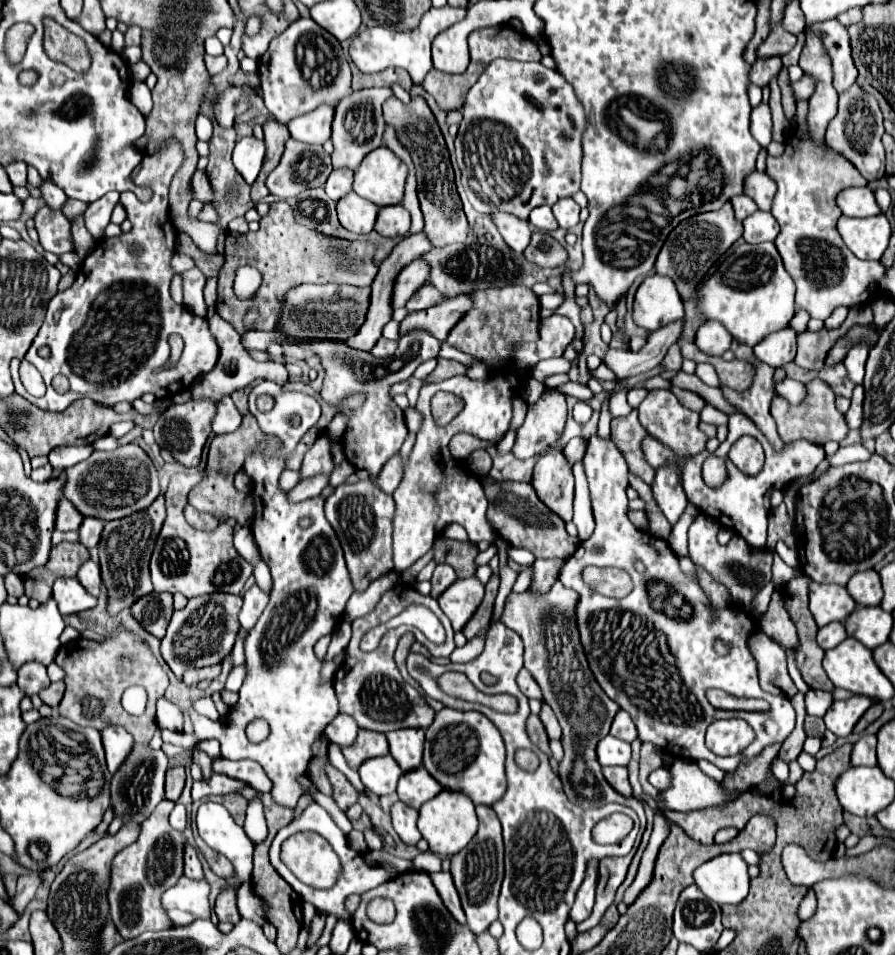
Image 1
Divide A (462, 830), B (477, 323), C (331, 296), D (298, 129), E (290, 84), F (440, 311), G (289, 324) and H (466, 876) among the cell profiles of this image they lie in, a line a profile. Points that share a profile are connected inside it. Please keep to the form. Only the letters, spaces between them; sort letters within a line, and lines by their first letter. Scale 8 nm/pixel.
A
B
C G
D
E
F
H

